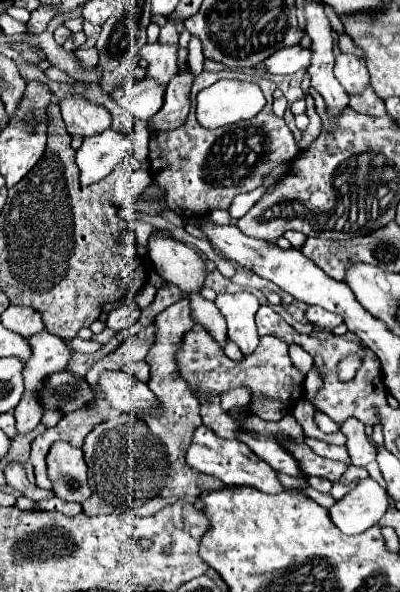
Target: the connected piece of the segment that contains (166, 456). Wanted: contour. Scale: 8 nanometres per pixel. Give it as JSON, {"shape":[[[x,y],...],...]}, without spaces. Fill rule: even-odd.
{"shape":[[[183,298],[165,308],[163,314],[155,318],[155,326],[155,344],[145,356],[145,362],[151,366],[149,388],[159,400],[159,416],[147,412],[121,414],[119,418],[109,418],[103,424],[95,426],[85,436],[83,454],[89,468],[87,482],[91,484],[91,496],[81,506],[87,516],[119,512],[151,516],[159,512],[159,508],[175,504],[179,500],[195,504],[197,496],[203,490],[217,490],[225,486],[215,478],[191,470],[185,462],[191,434],[197,426],[201,426],[199,402],[189,386],[179,378],[175,362],[175,346],[181,342],[183,332],[193,326],[189,300]]]}

